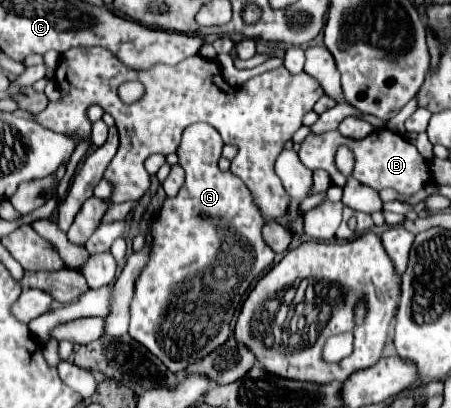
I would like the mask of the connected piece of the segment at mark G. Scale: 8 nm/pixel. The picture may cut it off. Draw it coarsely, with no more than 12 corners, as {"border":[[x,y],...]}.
{"border":[[185,128],[129,336],[181,374],[273,264],[253,194]]}

